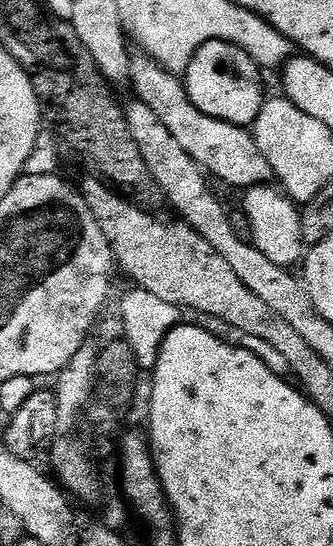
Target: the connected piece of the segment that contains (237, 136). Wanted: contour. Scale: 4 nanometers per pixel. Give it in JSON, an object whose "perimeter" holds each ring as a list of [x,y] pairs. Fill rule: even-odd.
{"perimeter":[[[141,51],[131,56],[129,84],[134,85],[133,96],[148,105],[149,110],[163,121],[164,127],[168,127],[168,131],[178,140],[180,147],[184,147],[184,151],[188,151],[194,162],[215,182],[223,181],[234,189],[245,191],[271,180],[268,159],[264,159],[249,128],[204,115],[204,111],[190,102],[185,84]]]}

